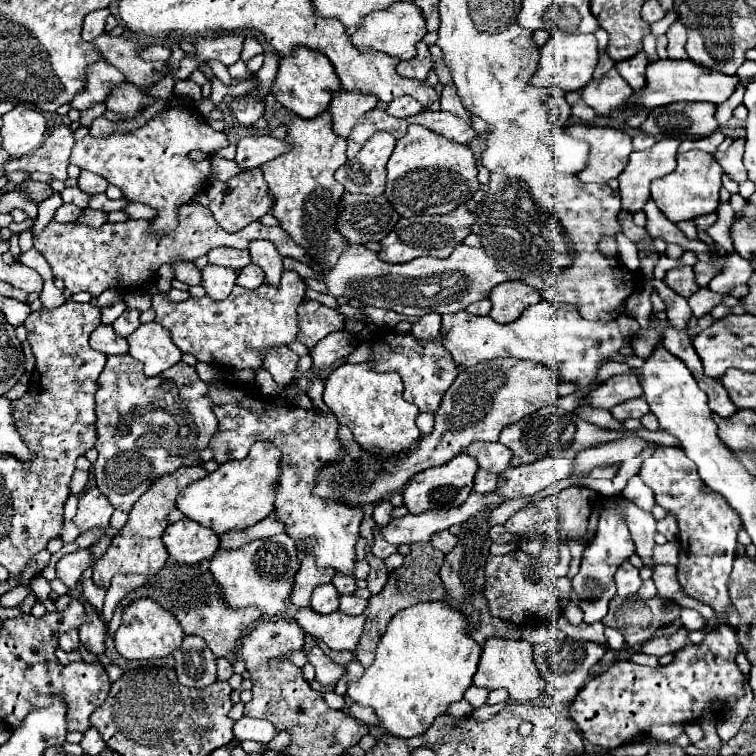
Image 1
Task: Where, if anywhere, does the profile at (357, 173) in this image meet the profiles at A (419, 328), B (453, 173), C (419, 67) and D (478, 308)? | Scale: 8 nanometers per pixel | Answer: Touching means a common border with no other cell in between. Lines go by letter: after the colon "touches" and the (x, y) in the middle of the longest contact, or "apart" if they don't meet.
A: apart
B: touches (386, 166)
C: apart
D: apart

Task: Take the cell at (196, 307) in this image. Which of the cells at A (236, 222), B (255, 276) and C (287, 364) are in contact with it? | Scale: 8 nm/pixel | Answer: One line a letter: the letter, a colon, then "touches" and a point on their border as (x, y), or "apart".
A: apart
B: touches (249, 288)
C: touches (267, 349)

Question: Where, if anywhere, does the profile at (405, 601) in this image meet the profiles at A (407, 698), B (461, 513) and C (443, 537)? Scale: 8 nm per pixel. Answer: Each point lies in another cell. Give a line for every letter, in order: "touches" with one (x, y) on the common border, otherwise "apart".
A: touches (392, 617)
B: touches (419, 541)
C: touches (436, 548)

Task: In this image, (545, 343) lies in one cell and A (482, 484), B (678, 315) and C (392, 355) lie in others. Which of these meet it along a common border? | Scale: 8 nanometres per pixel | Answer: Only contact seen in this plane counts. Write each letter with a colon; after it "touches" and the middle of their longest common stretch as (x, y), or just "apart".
A: apart
B: apart
C: touches (448, 351)

